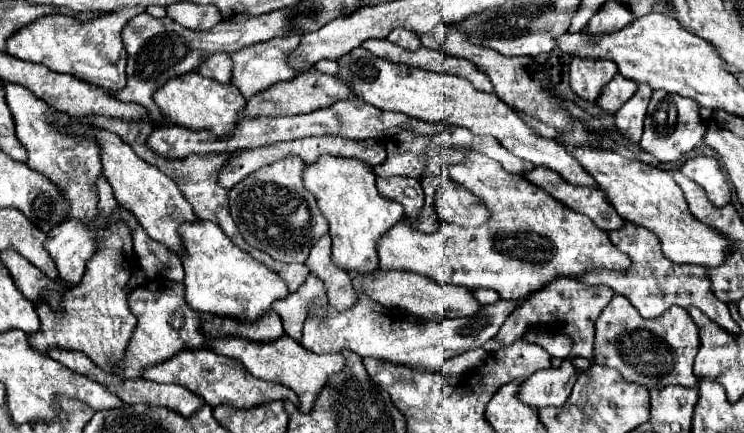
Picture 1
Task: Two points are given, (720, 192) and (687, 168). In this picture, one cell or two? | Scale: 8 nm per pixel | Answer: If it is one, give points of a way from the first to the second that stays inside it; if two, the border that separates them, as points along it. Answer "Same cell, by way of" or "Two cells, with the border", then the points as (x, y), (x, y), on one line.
Same cell, by way of (698, 165)

